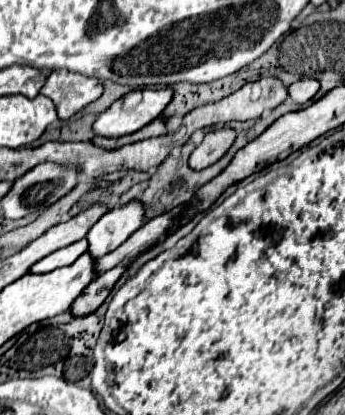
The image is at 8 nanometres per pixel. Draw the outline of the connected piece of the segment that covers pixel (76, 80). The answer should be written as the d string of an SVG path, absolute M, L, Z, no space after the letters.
M61 69L49 75L41 93L53 99L59 119L69 119L73 113L99 99L103 85L95 77L83 77L79 73L67 73L65 69Z

